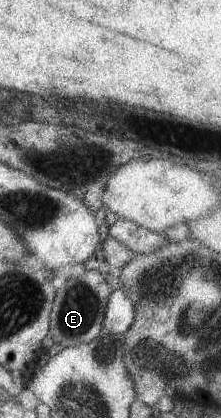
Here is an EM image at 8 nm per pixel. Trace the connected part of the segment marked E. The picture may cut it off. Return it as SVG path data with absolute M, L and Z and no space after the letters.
M86 271L79 277L71 277L55 293L49 333L62 348L75 347L96 339L102 332L106 309L111 293L114 291L107 282L107 275L99 271Z

